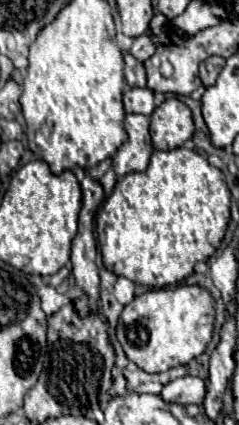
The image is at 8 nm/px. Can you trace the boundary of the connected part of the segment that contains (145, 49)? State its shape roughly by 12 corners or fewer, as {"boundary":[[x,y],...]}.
{"boundary":[[148,35],[134,39],[130,53],[146,61],[156,53],[156,45]]}

